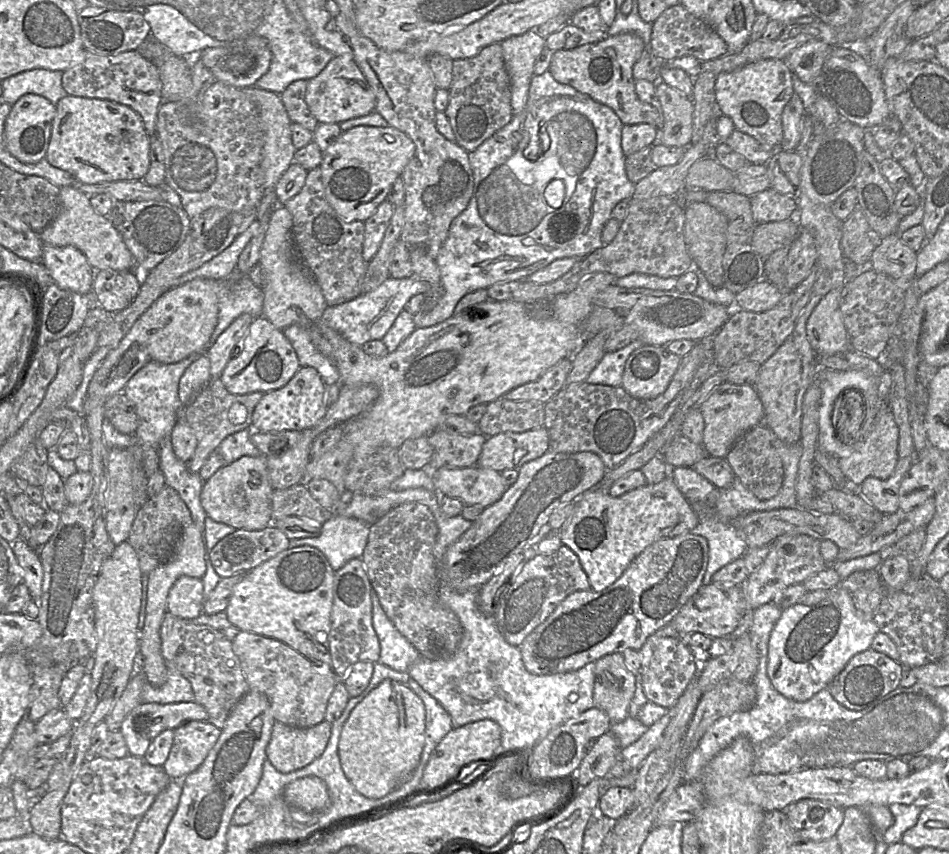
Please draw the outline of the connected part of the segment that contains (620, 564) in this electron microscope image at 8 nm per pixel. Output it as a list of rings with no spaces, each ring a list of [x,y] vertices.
[[[666,464],[666,477],[661,482],[645,484],[619,497],[596,487],[573,502],[573,514],[558,535],[562,544],[579,558],[594,591],[602,591],[613,584],[651,544],[689,533],[700,523],[698,515],[672,478],[673,468]]]

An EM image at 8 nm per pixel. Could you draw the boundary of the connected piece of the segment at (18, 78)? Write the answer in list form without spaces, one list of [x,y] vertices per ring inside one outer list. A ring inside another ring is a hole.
[[[46,69],[21,72],[1,81],[1,100],[13,105],[23,95],[32,93],[43,96],[56,105],[60,99],[68,95],[62,86],[62,76],[61,71]]]

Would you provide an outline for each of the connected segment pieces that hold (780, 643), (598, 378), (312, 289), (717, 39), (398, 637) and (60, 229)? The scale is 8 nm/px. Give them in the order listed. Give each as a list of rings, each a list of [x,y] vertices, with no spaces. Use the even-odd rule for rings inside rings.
[[[841,585],[829,590],[827,597],[816,605],[784,608],[769,640],[768,678],[784,697],[806,702],[826,689],[853,656],[869,649],[878,632],[873,618],[858,612],[852,594]]]
[[[635,340],[622,349],[606,352],[585,381],[590,384],[622,387],[622,376],[626,360],[632,352],[644,345],[646,343],[641,340]]]
[[[285,206],[276,207],[271,213],[258,266],[264,294],[262,316],[282,331],[291,325],[302,327],[315,348],[338,369],[339,384],[372,384],[379,389],[379,397],[368,411],[340,425],[342,438],[335,447],[320,457],[311,458],[306,466],[303,482],[315,478],[326,479],[339,493],[346,490],[346,469],[355,452],[370,452],[378,447],[399,449],[407,440],[428,436],[447,417],[464,416],[470,408],[501,398],[512,389],[537,380],[560,360],[571,358],[588,339],[582,330],[582,324],[593,308],[595,296],[609,285],[615,284],[617,279],[610,273],[594,273],[583,278],[572,291],[555,298],[547,298],[537,304],[488,300],[464,313],[454,314],[444,322],[416,329],[396,351],[388,353],[385,357],[374,357],[323,322],[322,315],[328,305],[315,279],[294,259],[292,215]]]
[[[681,4],[668,7],[655,20],[652,27],[650,47],[653,53],[663,61],[683,56],[694,56],[704,62],[729,54],[728,46],[722,37]]]
[[[372,590],[372,624],[380,643],[379,663],[399,672],[408,672],[421,657],[413,645],[395,628]]]
[[[62,186],[60,187],[60,202],[61,206],[57,216],[38,233],[43,244],[56,247],[76,247],[85,255],[95,271],[134,271],[137,269],[136,261],[121,234],[108,217],[100,215],[93,209],[89,196],[74,186]]]

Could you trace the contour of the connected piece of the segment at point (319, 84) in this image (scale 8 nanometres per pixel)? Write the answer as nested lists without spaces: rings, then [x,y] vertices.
[[[349,54],[334,56],[326,67],[308,80],[305,101],[312,115],[322,123],[340,123],[375,111],[373,88]]]

